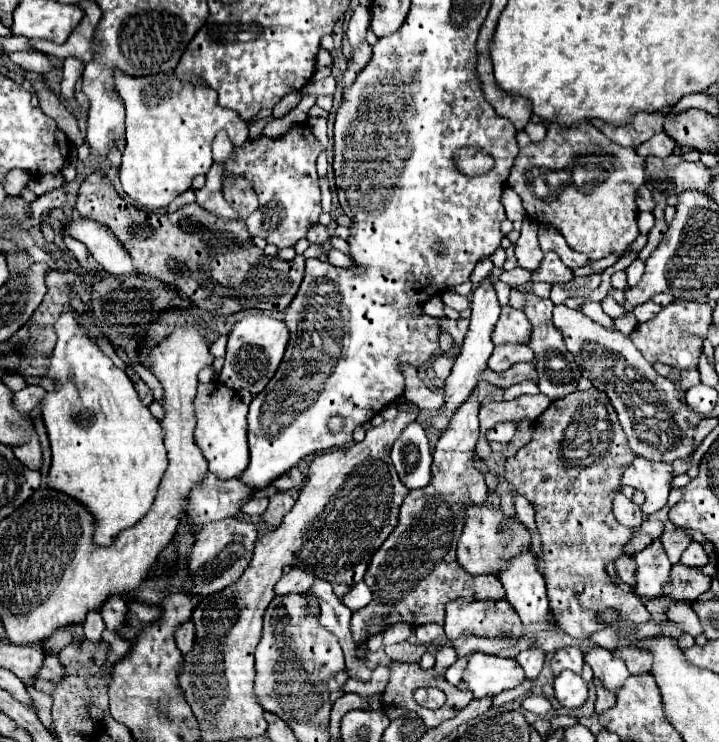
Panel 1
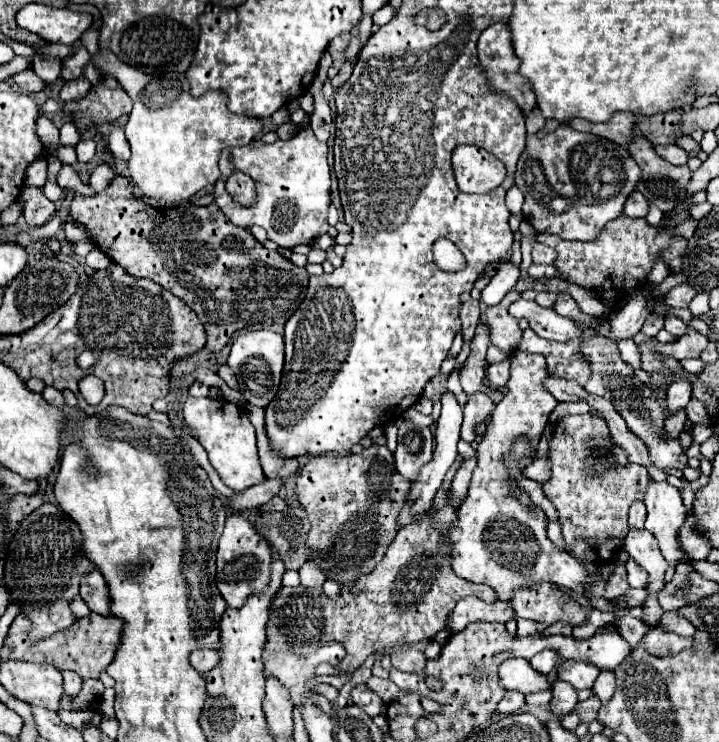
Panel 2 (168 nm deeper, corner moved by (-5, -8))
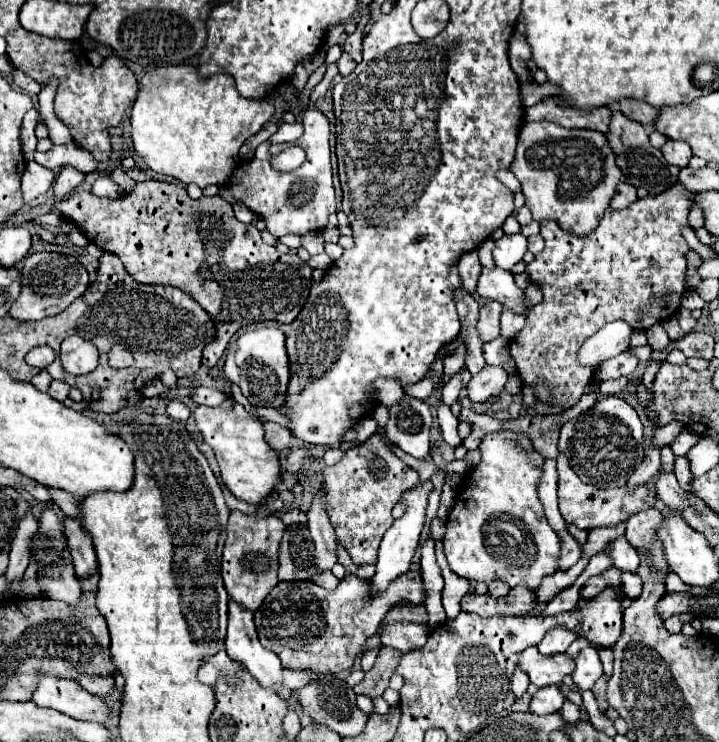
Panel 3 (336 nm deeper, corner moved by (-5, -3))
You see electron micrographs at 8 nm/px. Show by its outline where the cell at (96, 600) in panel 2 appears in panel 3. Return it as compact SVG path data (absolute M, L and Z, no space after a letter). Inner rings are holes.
M65 517L63 527L65 527L65 537L67 537L67 547L75 561L77 577L83 579L87 575L93 575L93 571L97 567L97 555L95 555L93 541L91 541L89 533L83 529L79 519Z

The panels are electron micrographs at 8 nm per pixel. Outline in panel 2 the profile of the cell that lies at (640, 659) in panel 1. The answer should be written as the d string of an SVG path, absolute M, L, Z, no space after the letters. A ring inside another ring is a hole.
M655 626L649 634L645 634L643 638L643 646L651 656L657 658L665 658L665 656L675 656L677 652L691 648L693 646L693 638L683 638L675 632L667 632L659 626Z

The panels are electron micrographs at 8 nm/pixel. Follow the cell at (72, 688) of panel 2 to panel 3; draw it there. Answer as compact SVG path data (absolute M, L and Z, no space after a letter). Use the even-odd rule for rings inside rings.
M83 675L77 679L79 685L83 685L85 691L95 693L95 695L111 695L115 689L115 679L113 677L89 677Z

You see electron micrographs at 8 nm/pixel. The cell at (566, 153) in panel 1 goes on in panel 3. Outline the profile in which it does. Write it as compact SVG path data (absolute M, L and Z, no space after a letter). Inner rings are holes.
M549 121L525 123L519 133L515 161L509 169L521 183L525 205L531 209L533 219L555 219L565 231L575 235L587 235L599 225L599 219L609 207L609 201L615 195L615 187L621 181L621 171L615 165L615 153L611 151L611 147L607 147L607 139L603 133L589 129L565 129Z

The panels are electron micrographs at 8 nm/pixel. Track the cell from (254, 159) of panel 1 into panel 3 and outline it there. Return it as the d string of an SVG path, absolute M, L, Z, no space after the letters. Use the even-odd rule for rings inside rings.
M307 107L303 109L303 129L305 131L297 141L269 147L269 153L273 157L291 145L301 147L307 159L299 169L291 173L281 173L281 171L275 171L269 161L253 159L253 161L241 163L229 181L229 189L233 191L235 201L247 205L255 215L263 217L267 223L267 231L275 239L287 233L305 235L313 231L323 231L329 223L329 215L337 211L331 157L329 157L329 121L319 109Z

